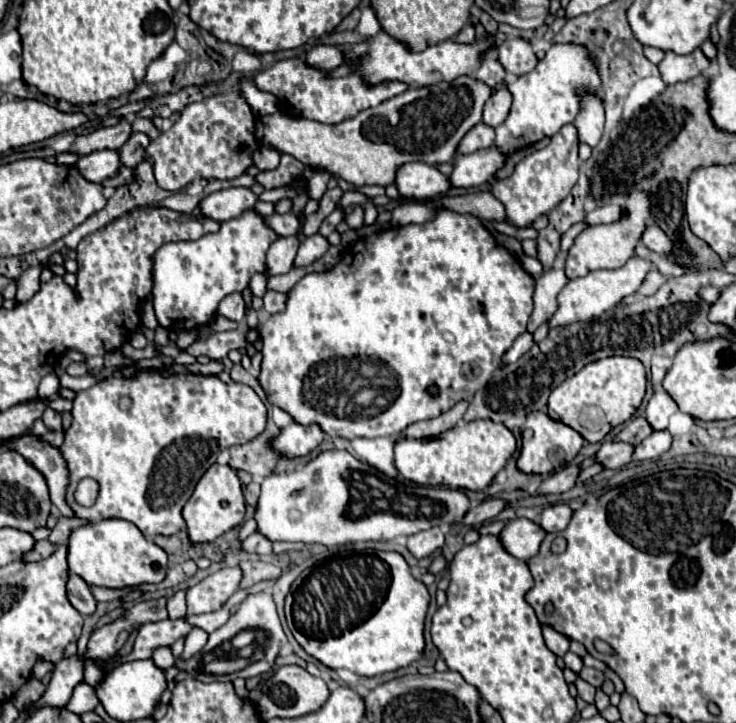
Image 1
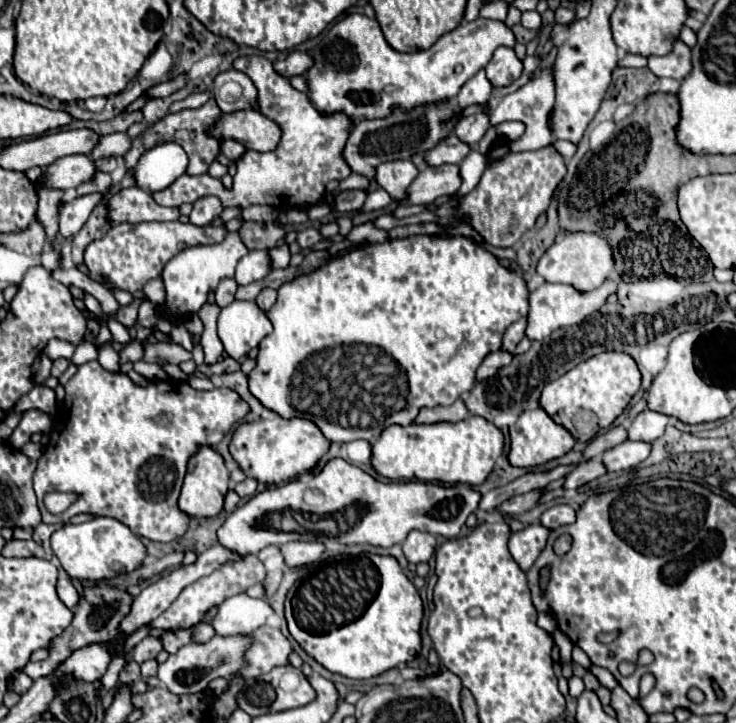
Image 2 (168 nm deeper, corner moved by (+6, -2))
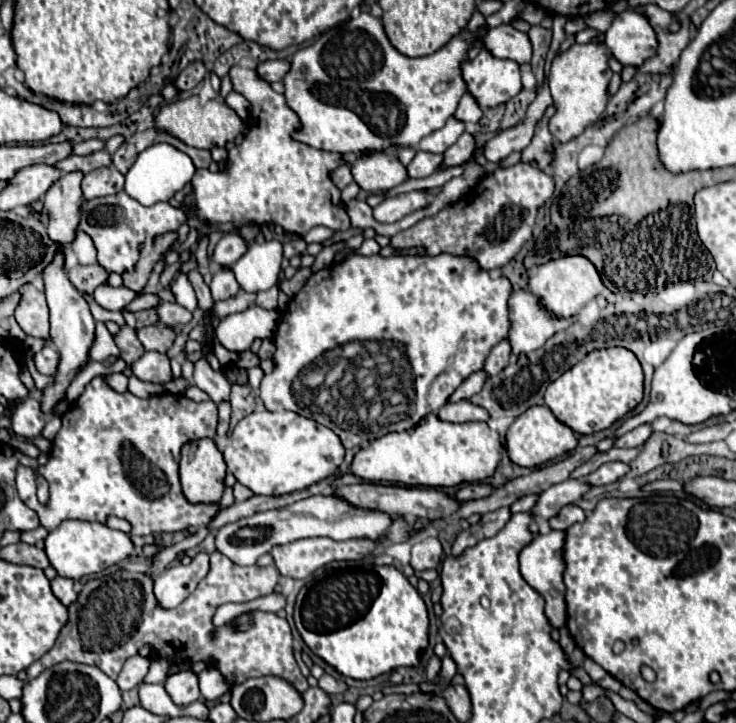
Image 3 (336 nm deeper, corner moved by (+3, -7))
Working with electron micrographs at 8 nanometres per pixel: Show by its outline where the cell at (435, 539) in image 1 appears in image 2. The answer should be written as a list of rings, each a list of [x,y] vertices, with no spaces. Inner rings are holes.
[[[413,530],[403,542],[403,552],[409,562],[419,564],[419,562],[431,560],[431,556],[435,554],[435,546],[437,546],[437,540],[433,534]]]

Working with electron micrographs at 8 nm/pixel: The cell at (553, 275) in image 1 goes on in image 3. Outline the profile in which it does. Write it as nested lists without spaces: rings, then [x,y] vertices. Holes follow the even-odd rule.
[[[502,339],[488,355],[486,359],[486,365],[484,365],[484,371],[486,373],[500,373],[508,361],[510,361],[510,353],[512,353],[512,347],[510,347],[510,341],[508,339]]]

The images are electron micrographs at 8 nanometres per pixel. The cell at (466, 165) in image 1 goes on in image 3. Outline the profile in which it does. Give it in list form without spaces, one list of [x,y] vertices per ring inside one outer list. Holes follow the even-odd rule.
[[[412,191],[412,193],[402,193],[394,195],[390,199],[384,199],[378,207],[374,207],[374,219],[380,223],[396,223],[408,213],[422,209],[428,205],[428,191]]]

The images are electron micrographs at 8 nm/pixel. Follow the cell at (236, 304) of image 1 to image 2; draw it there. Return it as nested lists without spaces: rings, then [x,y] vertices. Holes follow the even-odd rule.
[[[223,278],[223,282],[219,282],[219,286],[215,288],[215,302],[221,308],[231,304],[235,300],[235,290],[237,290],[237,282],[233,278]]]

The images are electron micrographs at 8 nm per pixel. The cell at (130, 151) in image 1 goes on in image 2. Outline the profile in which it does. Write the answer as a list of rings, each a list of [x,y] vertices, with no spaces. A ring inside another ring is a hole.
[[[115,132],[115,134],[107,134],[99,138],[99,146],[95,146],[95,150],[91,150],[91,156],[97,158],[105,158],[105,156],[117,156],[121,158],[127,150],[131,148],[131,140],[125,132]]]

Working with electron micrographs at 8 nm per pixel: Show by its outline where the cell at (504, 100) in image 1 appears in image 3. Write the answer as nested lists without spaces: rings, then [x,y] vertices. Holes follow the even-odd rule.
[[[464,131],[464,133],[458,137],[458,141],[444,151],[446,163],[444,163],[442,167],[452,167],[452,165],[460,165],[460,163],[468,161],[468,157],[474,153],[474,149],[476,149],[476,139],[474,139],[474,135],[468,133],[468,131]]]

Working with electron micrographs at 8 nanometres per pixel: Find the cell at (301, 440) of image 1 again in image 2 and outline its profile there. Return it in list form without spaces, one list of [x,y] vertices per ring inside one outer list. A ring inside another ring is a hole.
[[[275,416],[271,420],[259,418],[255,422],[239,424],[229,442],[229,452],[249,478],[255,478],[257,482],[263,482],[267,486],[281,486],[297,478],[301,472],[313,470],[329,450],[329,444],[331,442],[313,422],[307,422],[303,418]]]

